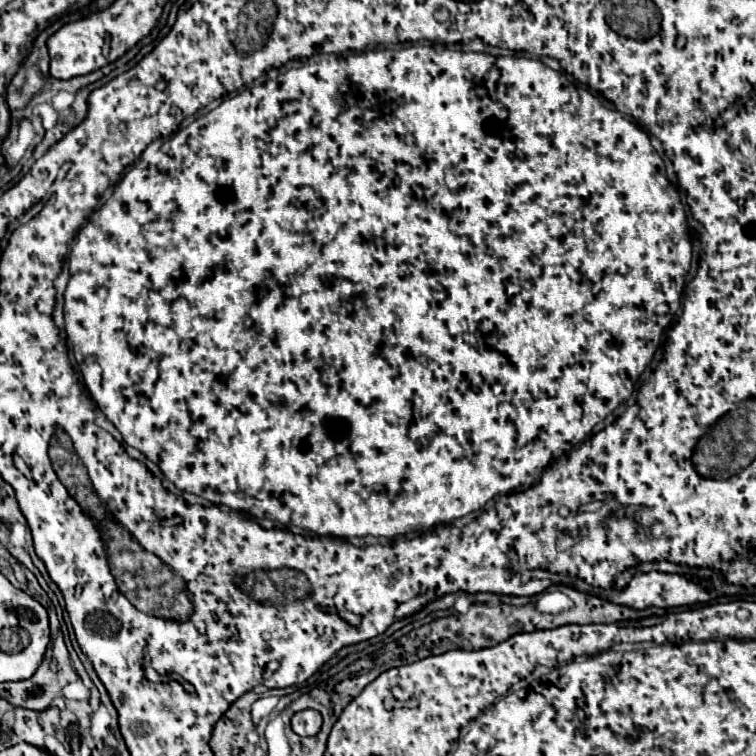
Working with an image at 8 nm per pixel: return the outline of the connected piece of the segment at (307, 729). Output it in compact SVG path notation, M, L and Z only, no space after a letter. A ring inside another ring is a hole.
M301 710L291 718L291 730L299 736L315 736L321 730L323 718L317 710Z

